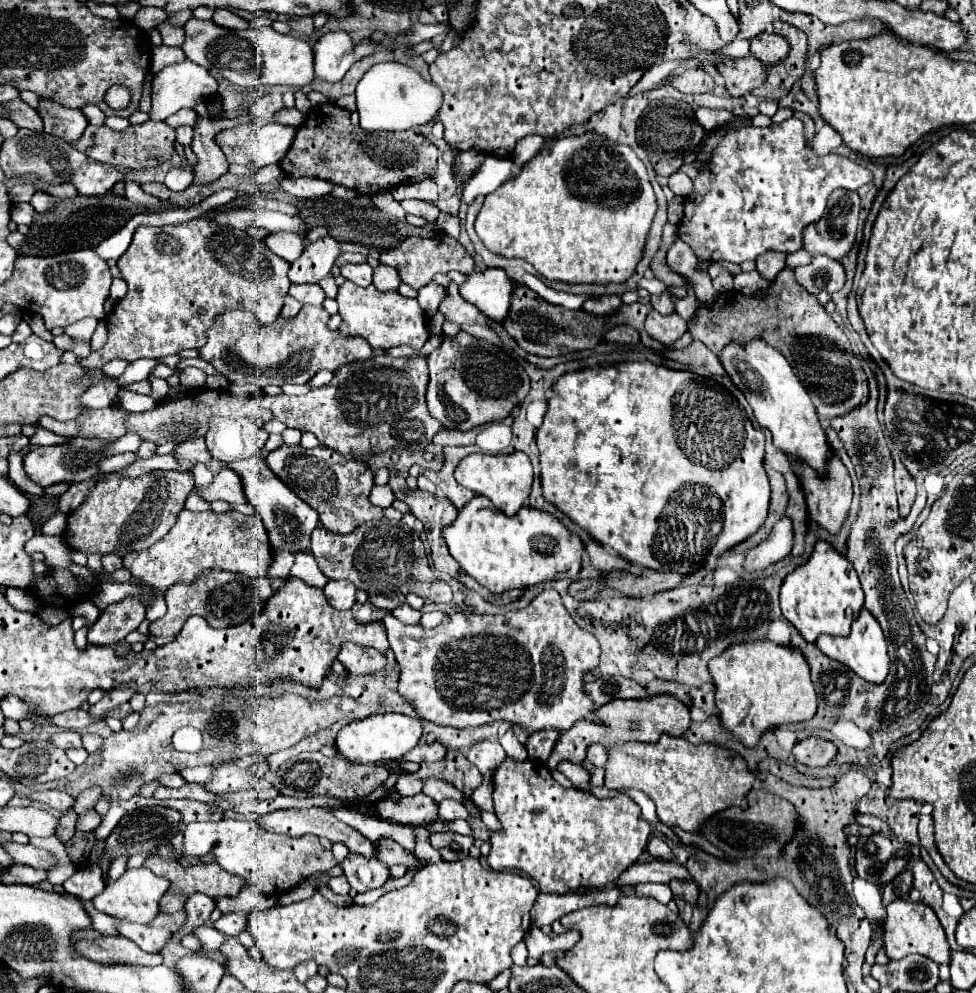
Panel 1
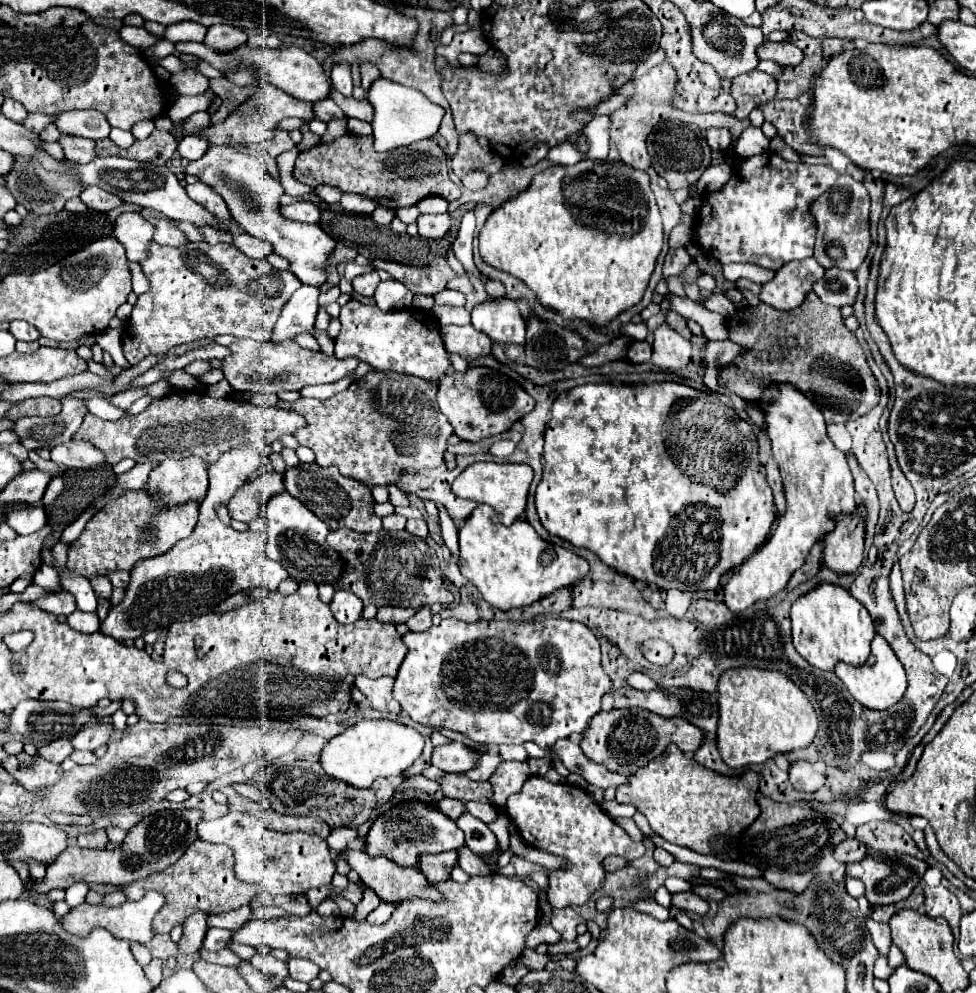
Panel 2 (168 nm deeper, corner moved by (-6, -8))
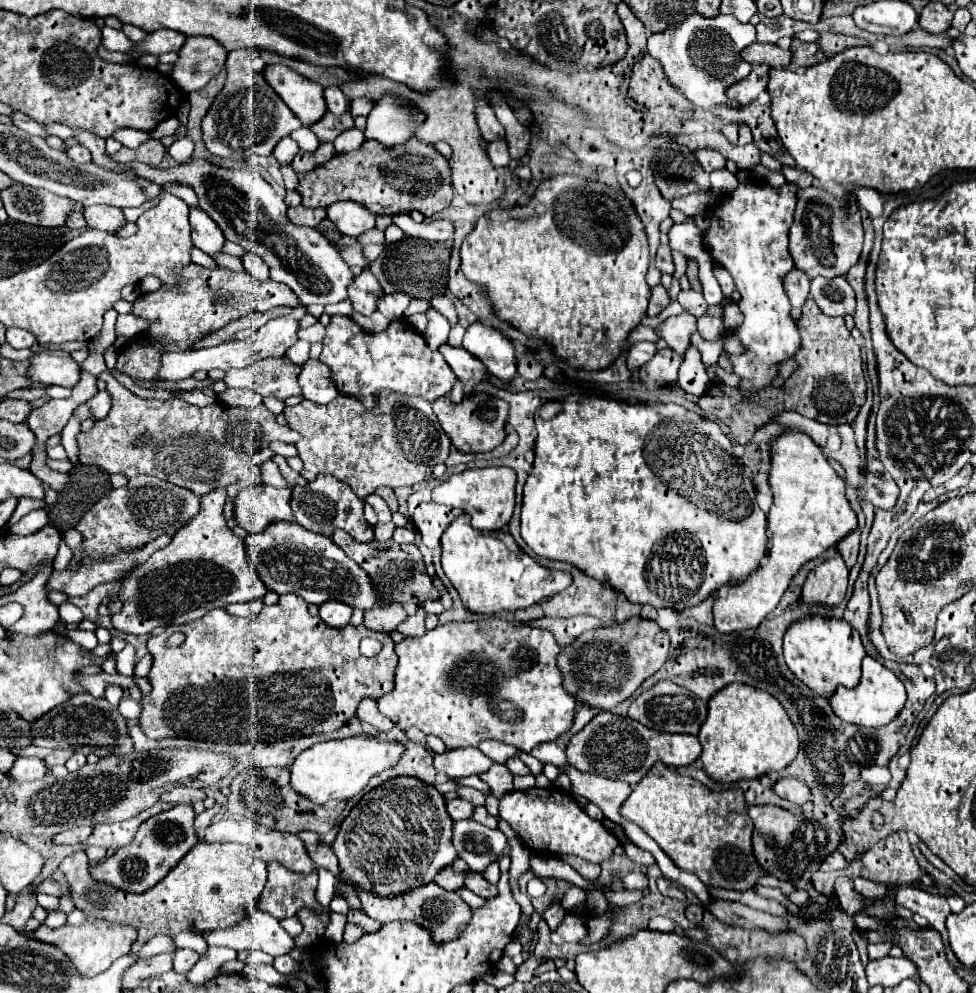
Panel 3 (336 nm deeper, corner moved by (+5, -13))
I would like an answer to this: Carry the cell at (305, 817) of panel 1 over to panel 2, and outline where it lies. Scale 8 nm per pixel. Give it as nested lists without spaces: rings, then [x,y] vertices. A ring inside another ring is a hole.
[[[364,847],[360,849],[342,849],[340,855],[350,863],[350,867],[360,875],[360,879],[372,887],[378,897],[382,901],[404,901],[404,899],[412,899],[412,897],[422,897],[422,899],[432,899],[432,901],[438,901],[440,895],[430,889],[430,885],[426,883],[426,877],[418,871],[418,869],[408,869],[408,867],[402,867],[402,865],[396,865],[394,861],[388,861],[388,857],[368,857],[368,853],[364,853]]]

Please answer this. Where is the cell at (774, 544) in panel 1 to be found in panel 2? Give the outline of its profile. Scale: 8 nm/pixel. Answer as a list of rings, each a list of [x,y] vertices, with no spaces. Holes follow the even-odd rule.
[[[770,383],[762,385],[762,397],[758,405],[766,419],[772,455],[780,467],[788,509],[778,521],[770,541],[766,541],[758,553],[742,563],[724,587],[724,603],[732,611],[744,611],[756,601],[770,599],[774,593],[784,589],[790,575],[808,557],[810,547],[834,529],[830,515],[852,513],[856,509],[854,479],[848,469],[846,455],[828,439],[826,421],[816,403],[792,385]]]

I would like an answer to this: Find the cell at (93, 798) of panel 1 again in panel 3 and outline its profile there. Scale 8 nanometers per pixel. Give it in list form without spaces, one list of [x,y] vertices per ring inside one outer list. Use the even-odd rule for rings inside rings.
[[[199,842],[157,886],[143,894],[129,894],[105,882],[95,882],[89,874],[89,860],[85,852],[67,856],[59,866],[69,882],[71,900],[75,908],[83,910],[87,920],[133,922],[137,926],[135,954],[141,946],[157,934],[175,936],[179,932],[209,932],[229,928],[241,918],[255,912],[259,894],[267,882],[265,862],[253,858],[247,846],[241,844],[207,844]]]

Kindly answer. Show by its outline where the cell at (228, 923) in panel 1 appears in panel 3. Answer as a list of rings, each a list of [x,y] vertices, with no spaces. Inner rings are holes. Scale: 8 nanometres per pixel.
[[[179,948],[177,954],[173,954],[173,972],[187,976],[187,972],[193,968],[193,964],[199,960],[199,954],[187,948]]]

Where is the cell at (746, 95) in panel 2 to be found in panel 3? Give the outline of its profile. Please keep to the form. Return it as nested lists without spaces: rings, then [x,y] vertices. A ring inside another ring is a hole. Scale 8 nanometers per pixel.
[[[755,66],[745,80],[733,84],[727,90],[727,96],[731,100],[735,100],[737,104],[753,102],[767,88],[767,84],[769,84],[769,70],[771,70],[769,66]]]

